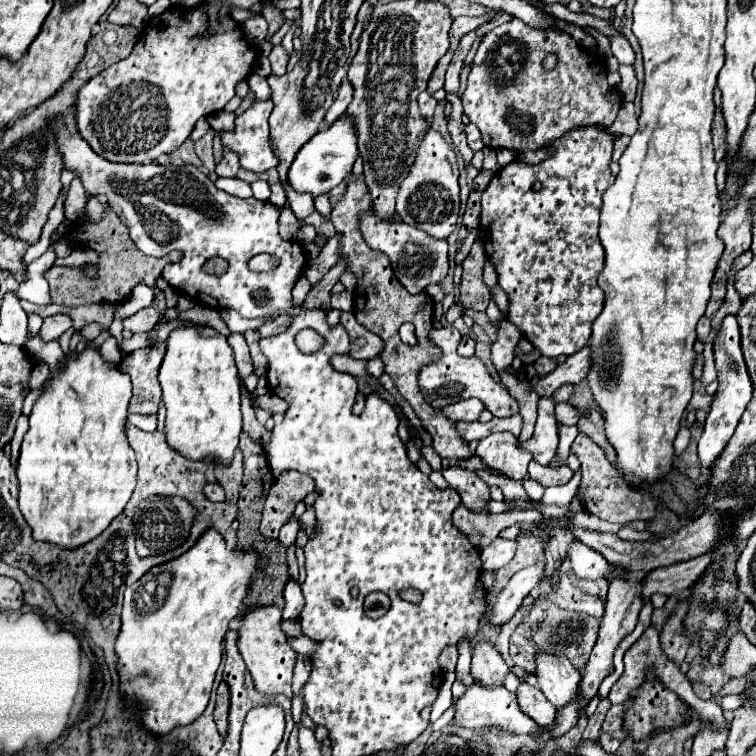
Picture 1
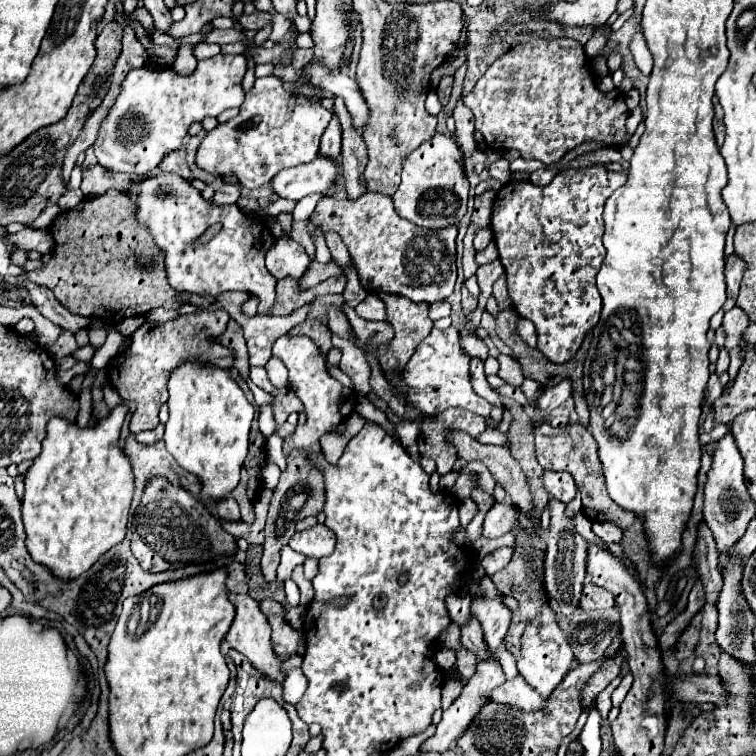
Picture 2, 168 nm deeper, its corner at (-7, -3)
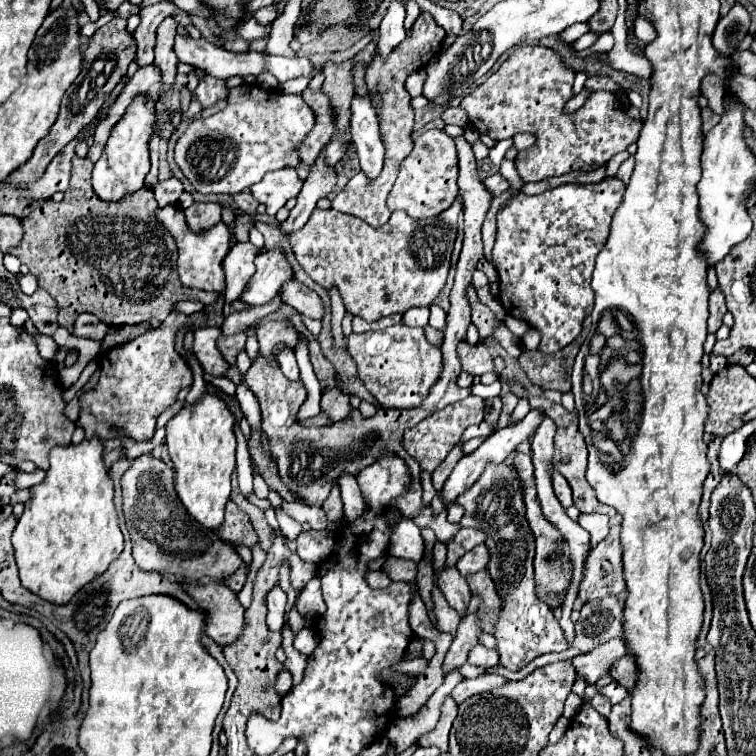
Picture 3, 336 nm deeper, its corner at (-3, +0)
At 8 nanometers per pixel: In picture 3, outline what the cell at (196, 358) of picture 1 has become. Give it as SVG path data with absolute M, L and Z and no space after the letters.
M205 394L197 404L185 406L167 424L165 440L175 466L175 492L187 512L203 524L203 528L213 532L223 524L225 504L231 494L231 474L235 470L233 424L233 414L215 394Z

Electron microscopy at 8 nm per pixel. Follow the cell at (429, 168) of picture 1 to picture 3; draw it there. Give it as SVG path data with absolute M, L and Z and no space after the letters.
M427 130L415 138L411 154L403 160L399 176L389 194L387 206L391 210L403 210L411 218L431 218L447 210L457 198L457 150L455 140L443 130Z

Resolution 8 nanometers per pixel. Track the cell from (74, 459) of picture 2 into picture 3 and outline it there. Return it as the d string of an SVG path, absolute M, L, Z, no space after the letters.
M99 438L93 440L83 440L79 446L69 444L67 448L53 448L51 450L51 468L47 470L47 478L31 488L31 498L25 502L25 512L21 514L17 528L13 532L13 548L15 548L15 560L17 560L17 568L19 568L19 578L23 588L27 588L29 592L37 594L39 598L51 602L51 604L67 604L85 584L93 582L97 574L103 574L109 564L123 552L123 534L119 530L119 520L117 520L117 512L113 506L113 480L109 478L109 472L103 464L103 444Z

